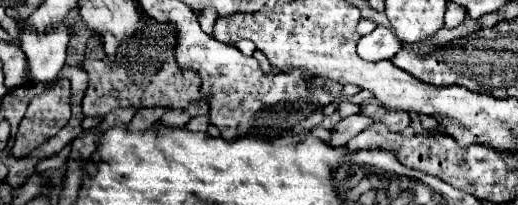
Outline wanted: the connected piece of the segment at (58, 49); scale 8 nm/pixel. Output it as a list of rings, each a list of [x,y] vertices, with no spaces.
[[[59,24],[51,32],[39,36],[27,32],[21,36],[21,48],[29,58],[29,74],[33,82],[53,82],[65,64],[65,52],[69,42],[69,30]]]

